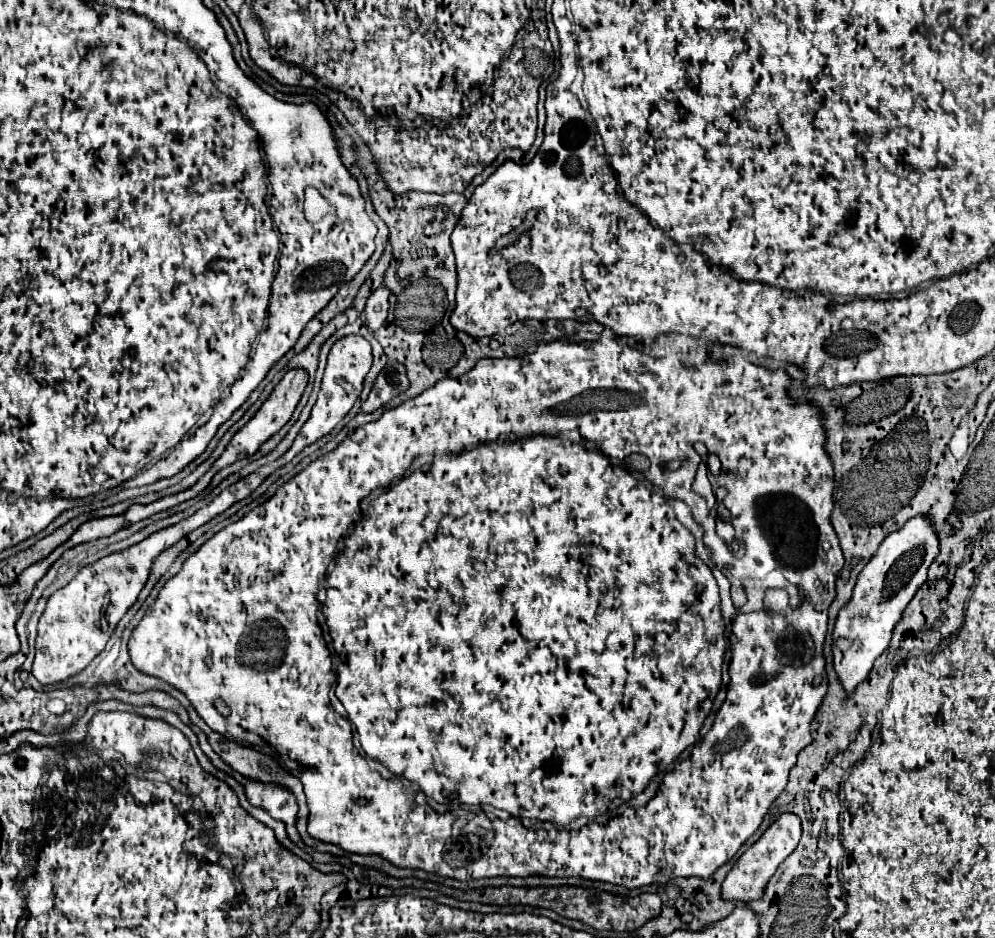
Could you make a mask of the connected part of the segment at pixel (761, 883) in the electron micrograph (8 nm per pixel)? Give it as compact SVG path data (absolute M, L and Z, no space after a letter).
M785 813L781 815L765 833L763 837L751 845L741 857L739 861L733 865L733 869L729 871L729 875L723 881L721 887L721 899L723 901L739 901L743 905L747 905L747 901L755 901L763 895L769 879L773 877L773 873L777 871L777 867L791 855L791 851L797 847L801 837L801 821L799 817L795 817L793 813Z

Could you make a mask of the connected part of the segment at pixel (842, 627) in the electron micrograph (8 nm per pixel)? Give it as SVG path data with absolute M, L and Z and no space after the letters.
M929 515L911 517L899 531L887 535L875 557L859 573L853 599L839 611L833 631L833 661L845 691L855 689L873 667L873 661L889 647L895 625L905 607L927 581L927 569L939 555L939 537Z

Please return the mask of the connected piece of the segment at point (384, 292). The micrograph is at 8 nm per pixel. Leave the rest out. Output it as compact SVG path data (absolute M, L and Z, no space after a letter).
M379 287L369 299L367 299L367 307L365 307L365 315L367 315L367 327L371 331L377 331L389 313L389 289L387 287Z

